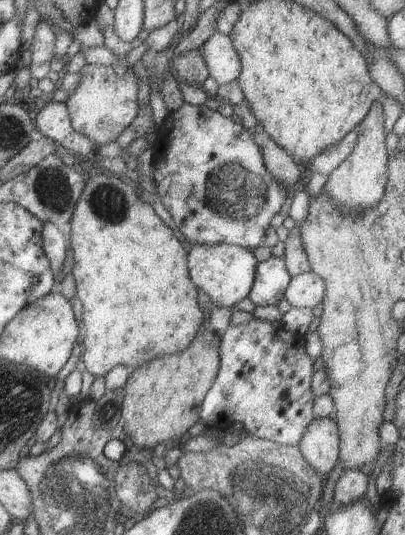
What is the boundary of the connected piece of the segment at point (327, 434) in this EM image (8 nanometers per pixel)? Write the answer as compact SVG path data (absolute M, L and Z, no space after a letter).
M314 419L298 446L305 461L323 478L340 460L340 437L335 420Z

